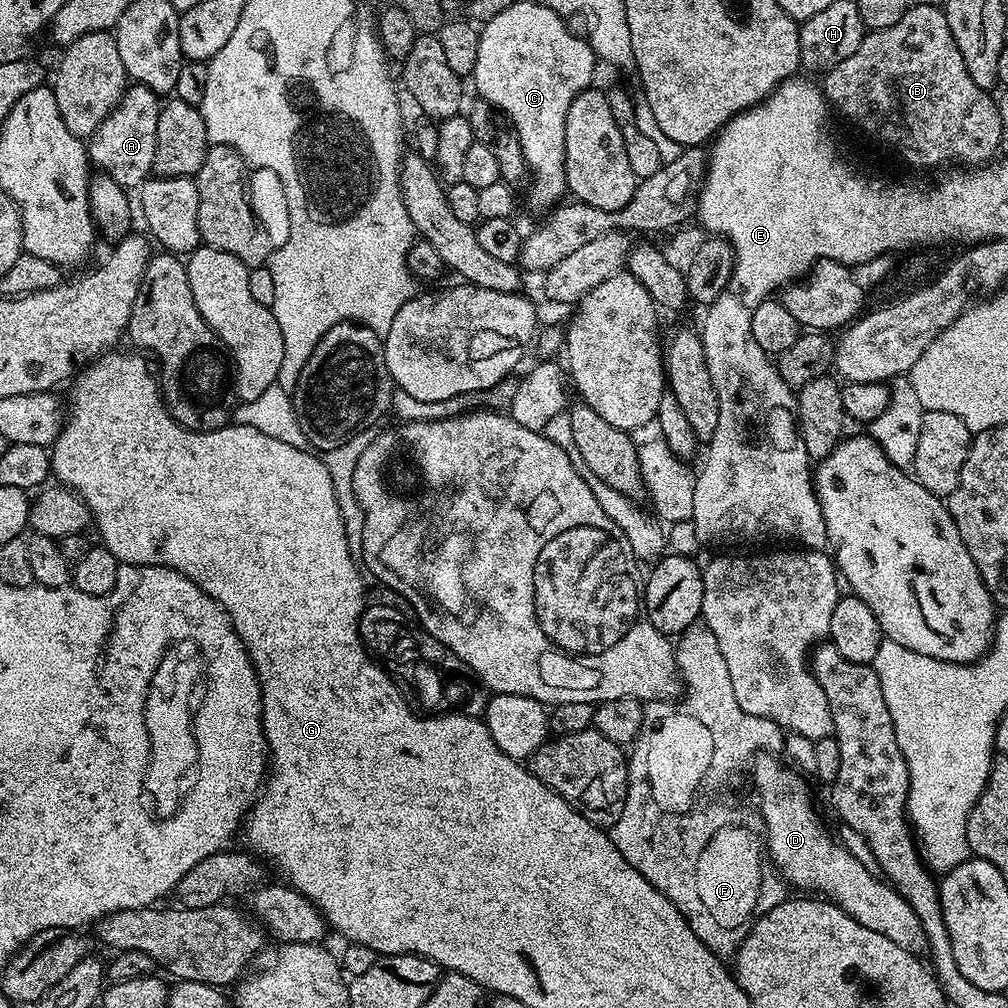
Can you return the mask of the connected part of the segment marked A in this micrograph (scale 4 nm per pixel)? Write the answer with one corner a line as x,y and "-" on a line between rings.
136,82
125,88
124,96
120,99
116,109
106,117
102,126
98,126
98,130
87,141
86,147
91,167
109,176
114,182
118,182
118,186
122,186
125,190
139,189
140,185
153,175
152,163
158,138
158,114
161,107
161,97
151,92
146,85

